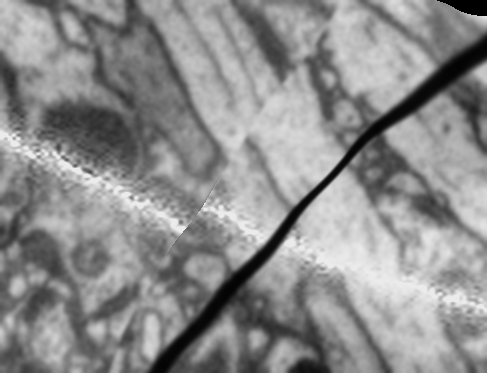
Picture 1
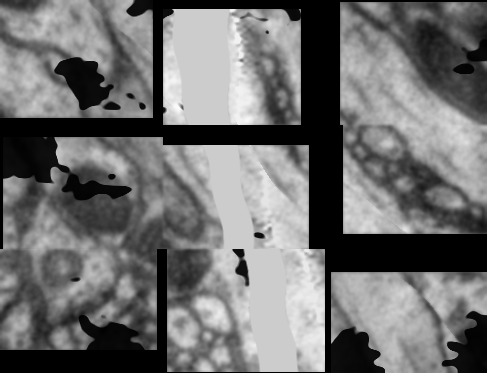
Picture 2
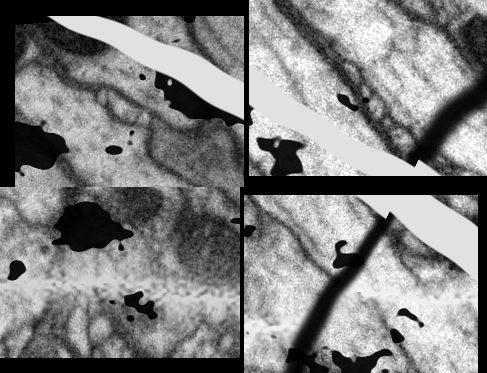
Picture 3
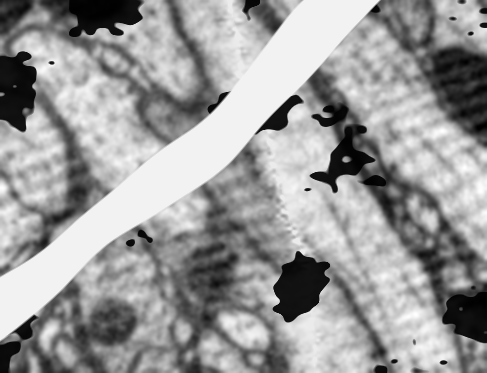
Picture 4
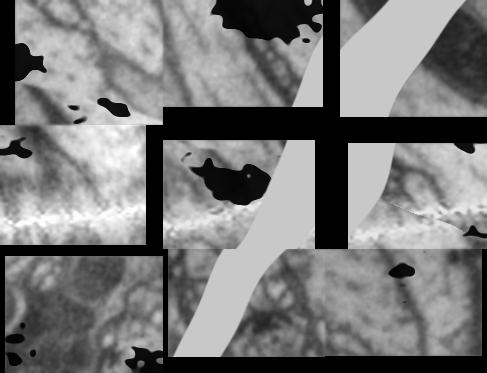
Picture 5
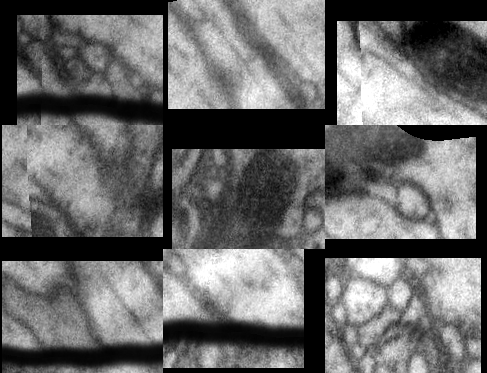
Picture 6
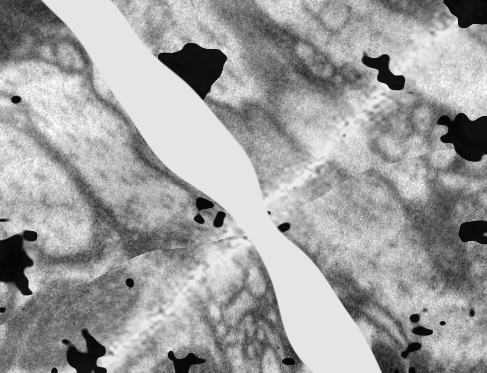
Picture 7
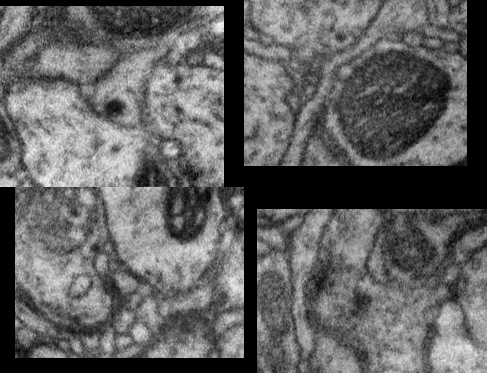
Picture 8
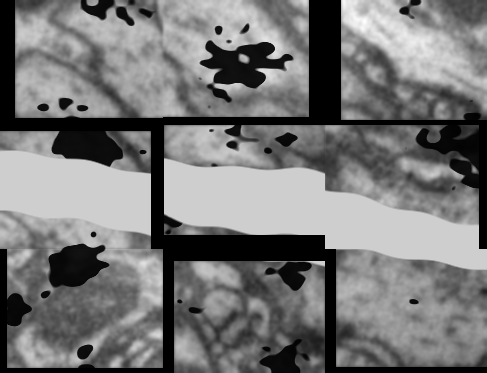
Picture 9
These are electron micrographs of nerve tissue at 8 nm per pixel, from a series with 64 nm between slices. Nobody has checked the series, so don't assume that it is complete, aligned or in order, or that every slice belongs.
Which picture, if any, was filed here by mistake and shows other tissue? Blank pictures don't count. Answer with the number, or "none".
8

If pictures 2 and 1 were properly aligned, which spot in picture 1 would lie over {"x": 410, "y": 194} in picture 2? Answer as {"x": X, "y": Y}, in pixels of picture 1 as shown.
{"x": 380, "y": 180}

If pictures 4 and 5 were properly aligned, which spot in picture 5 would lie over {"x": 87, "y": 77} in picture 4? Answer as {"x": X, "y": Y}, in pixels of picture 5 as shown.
{"x": 31, "y": 30}

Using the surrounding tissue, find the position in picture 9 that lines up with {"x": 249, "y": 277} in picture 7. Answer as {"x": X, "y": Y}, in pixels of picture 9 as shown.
{"x": 249, "y": 306}

